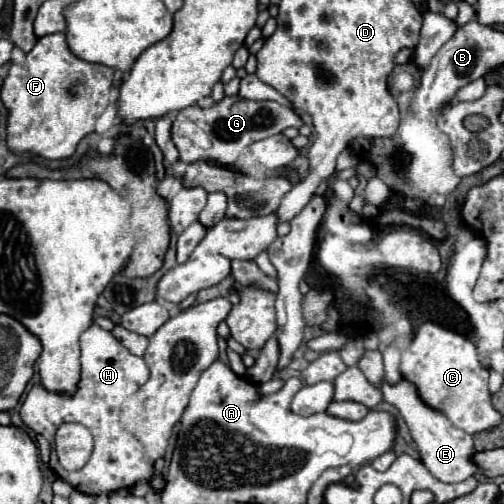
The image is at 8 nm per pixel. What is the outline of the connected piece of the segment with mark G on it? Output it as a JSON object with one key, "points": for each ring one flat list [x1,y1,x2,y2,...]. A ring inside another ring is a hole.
{"points":[[224,96,212,108,188,106,184,110,178,110,172,124,172,142,176,144,182,162,214,160,222,166,230,166,238,158,242,148,250,146,252,142,280,134,290,126,300,128,302,124,302,118,294,110,280,106,278,102,254,102,240,96]]}

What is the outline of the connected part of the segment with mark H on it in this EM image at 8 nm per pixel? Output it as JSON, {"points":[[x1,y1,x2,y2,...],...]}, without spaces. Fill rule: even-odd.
{"points":[[92,324,82,336,80,336,80,362,82,362,82,378,78,384,78,392,74,396,62,396,54,392,46,392,40,384,30,390,26,396,22,408,20,408,20,418,24,424,34,430,36,434,44,436,50,446,50,468,56,472,58,478,66,480,72,488,78,492,90,494,90,496,100,496,100,494,110,494,116,490,124,488,134,488,138,482,146,480,150,488,156,494,164,492,166,480,162,474,154,472,154,462,148,462,144,456,142,444,130,434,120,428,120,400,128,400,150,376,150,370,144,362,144,358,138,358,130,354,120,340,112,336,112,332,102,330,100,326],[62,422,78,422,86,428,90,428,94,436,94,452,90,460,86,462,84,468,76,472,64,470,58,460,56,460,56,450,54,450,54,434]]}

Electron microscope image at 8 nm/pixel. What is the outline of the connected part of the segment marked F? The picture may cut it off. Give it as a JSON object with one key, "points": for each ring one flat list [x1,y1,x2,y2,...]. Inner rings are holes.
{"points":[[48,34,42,36,36,46,26,54,22,64,12,64,10,72,2,86,2,102,10,110,8,116,8,148,18,154,36,154,48,160,62,160,74,154,76,144,90,132,94,132,94,124,104,108,110,104,110,88,112,88,112,72,104,72,102,66,84,62,76,58,68,44,66,34]]}

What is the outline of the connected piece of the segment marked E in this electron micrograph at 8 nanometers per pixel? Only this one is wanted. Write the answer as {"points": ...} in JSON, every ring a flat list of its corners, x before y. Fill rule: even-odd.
{"points":[[402,378,396,384,390,384,388,380,382,380,382,394,384,394,384,402,394,404,400,412,400,416,404,418,404,422,410,428,410,434,416,442,416,448,420,452,420,460,422,464,440,480,440,482,462,482,470,476,474,476,478,472,478,468,474,466,474,462,470,460,474,454,474,446,472,446,472,436,466,434,464,430,456,428,446,414,442,414,440,410,434,410,432,406,428,406,420,394,418,388]]}

